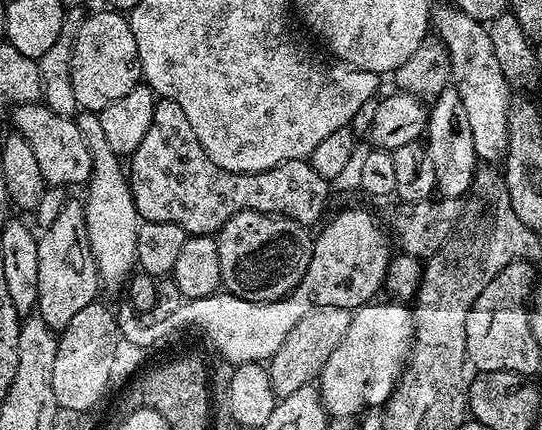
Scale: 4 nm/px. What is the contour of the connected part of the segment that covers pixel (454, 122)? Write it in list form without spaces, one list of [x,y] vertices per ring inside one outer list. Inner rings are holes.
[[[446,88],[439,92],[437,98],[432,99],[429,106],[427,149],[431,156],[431,165],[435,167],[436,193],[441,198],[464,199],[466,197],[464,194],[470,187],[474,187],[479,159],[467,121],[467,111],[463,109],[463,100],[459,100],[457,90]]]

